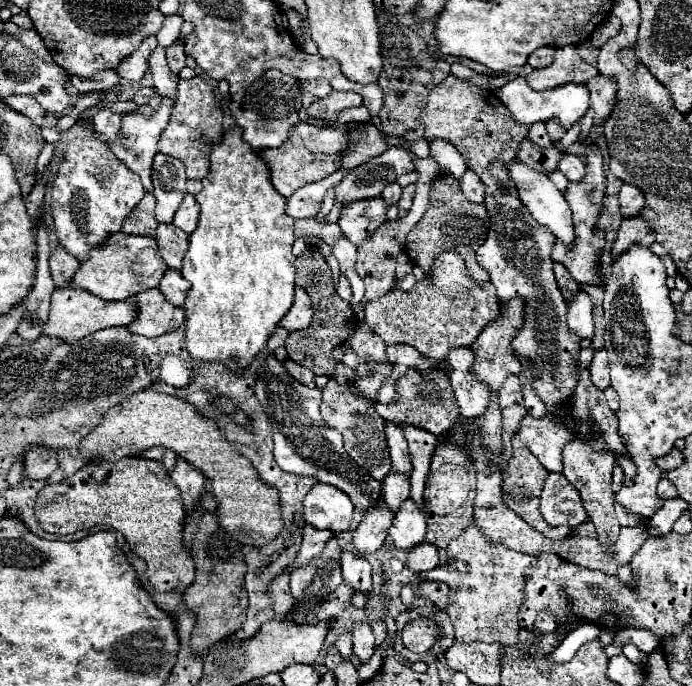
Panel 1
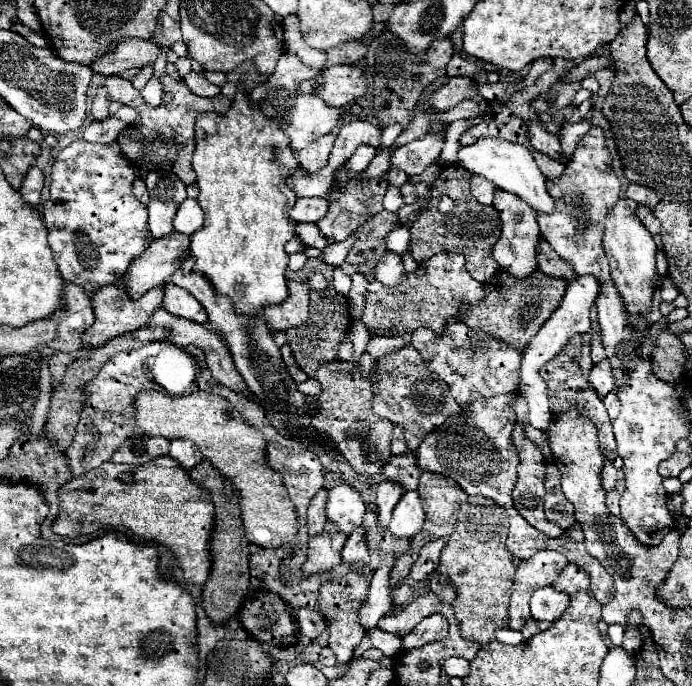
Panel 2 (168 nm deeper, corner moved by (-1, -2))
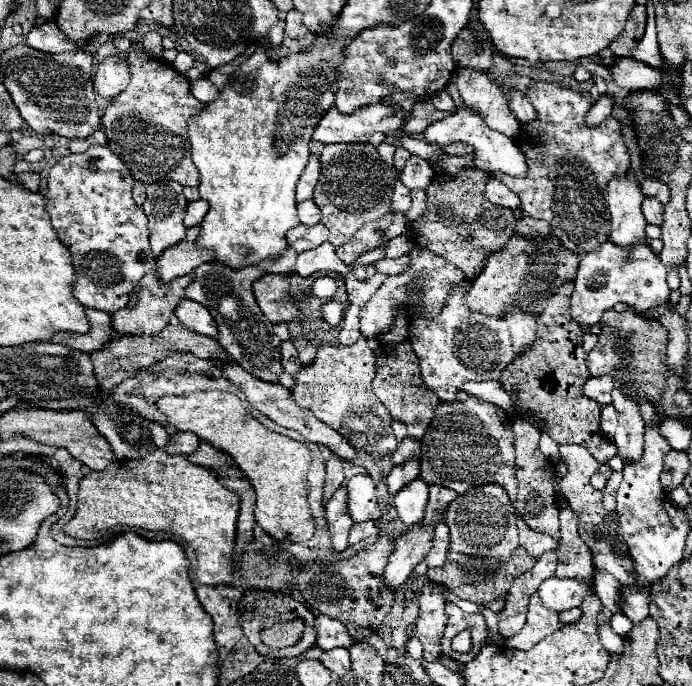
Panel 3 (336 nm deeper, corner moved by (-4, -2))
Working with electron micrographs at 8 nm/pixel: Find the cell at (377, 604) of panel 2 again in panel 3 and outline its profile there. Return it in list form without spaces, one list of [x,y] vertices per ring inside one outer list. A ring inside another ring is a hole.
[[[414,525],[408,527],[404,535],[396,539],[396,549],[388,559],[388,567],[384,573],[384,581],[388,587],[398,589],[406,583],[406,579],[412,575],[414,567],[428,555],[428,549],[432,547],[432,533],[434,527],[430,525]]]

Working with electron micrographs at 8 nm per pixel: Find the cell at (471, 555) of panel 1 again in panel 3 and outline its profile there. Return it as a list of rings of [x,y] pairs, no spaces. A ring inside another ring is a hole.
[[[480,485],[468,489],[468,493],[458,495],[446,509],[446,525],[450,527],[450,551],[476,555],[476,557],[494,557],[506,561],[518,547],[518,529],[516,529],[516,511],[508,493],[500,485]]]

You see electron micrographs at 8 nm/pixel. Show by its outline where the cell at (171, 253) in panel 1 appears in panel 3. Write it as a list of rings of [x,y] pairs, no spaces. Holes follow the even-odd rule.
[[[288,247],[280,257],[276,257],[276,261],[262,261],[260,265],[244,269],[228,269],[218,261],[204,263],[192,273],[194,281],[186,287],[186,297],[196,303],[202,303],[210,311],[210,315],[214,315],[218,323],[218,343],[242,369],[246,369],[262,381],[278,381],[278,373],[284,367],[280,361],[280,339],[274,335],[272,323],[266,319],[258,303],[254,301],[252,281],[270,273],[270,269],[282,269],[284,275],[292,275],[296,257],[296,251]]]

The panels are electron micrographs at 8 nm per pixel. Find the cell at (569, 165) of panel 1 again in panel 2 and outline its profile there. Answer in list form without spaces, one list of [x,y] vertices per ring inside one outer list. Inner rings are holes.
[[[531,123],[529,125],[529,137],[531,137],[531,145],[535,147],[535,151],[541,151],[545,155],[549,155],[551,159],[561,159],[561,143],[557,139],[555,133],[545,131],[541,125]]]

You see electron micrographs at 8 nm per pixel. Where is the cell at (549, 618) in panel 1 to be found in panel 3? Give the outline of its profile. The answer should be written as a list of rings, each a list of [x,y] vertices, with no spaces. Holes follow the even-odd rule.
[[[556,575],[548,577],[538,589],[542,603],[552,611],[566,611],[572,607],[580,607],[590,585],[578,579],[560,579]]]

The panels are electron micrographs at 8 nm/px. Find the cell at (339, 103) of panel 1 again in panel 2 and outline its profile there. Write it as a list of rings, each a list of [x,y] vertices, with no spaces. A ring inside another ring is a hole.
[[[339,127],[333,129],[333,133],[327,133],[325,137],[319,137],[317,141],[313,141],[313,145],[297,151],[299,165],[301,165],[305,171],[315,173],[317,169],[321,169],[321,167],[327,163],[327,157],[329,157],[333,139],[337,137],[337,131],[339,131]]]

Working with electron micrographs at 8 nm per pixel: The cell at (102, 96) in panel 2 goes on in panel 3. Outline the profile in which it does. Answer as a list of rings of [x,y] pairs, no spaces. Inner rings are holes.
[[[116,53],[106,57],[96,71],[94,77],[94,89],[98,95],[106,97],[106,99],[114,99],[130,81],[130,73],[128,73],[128,63],[126,57]]]

